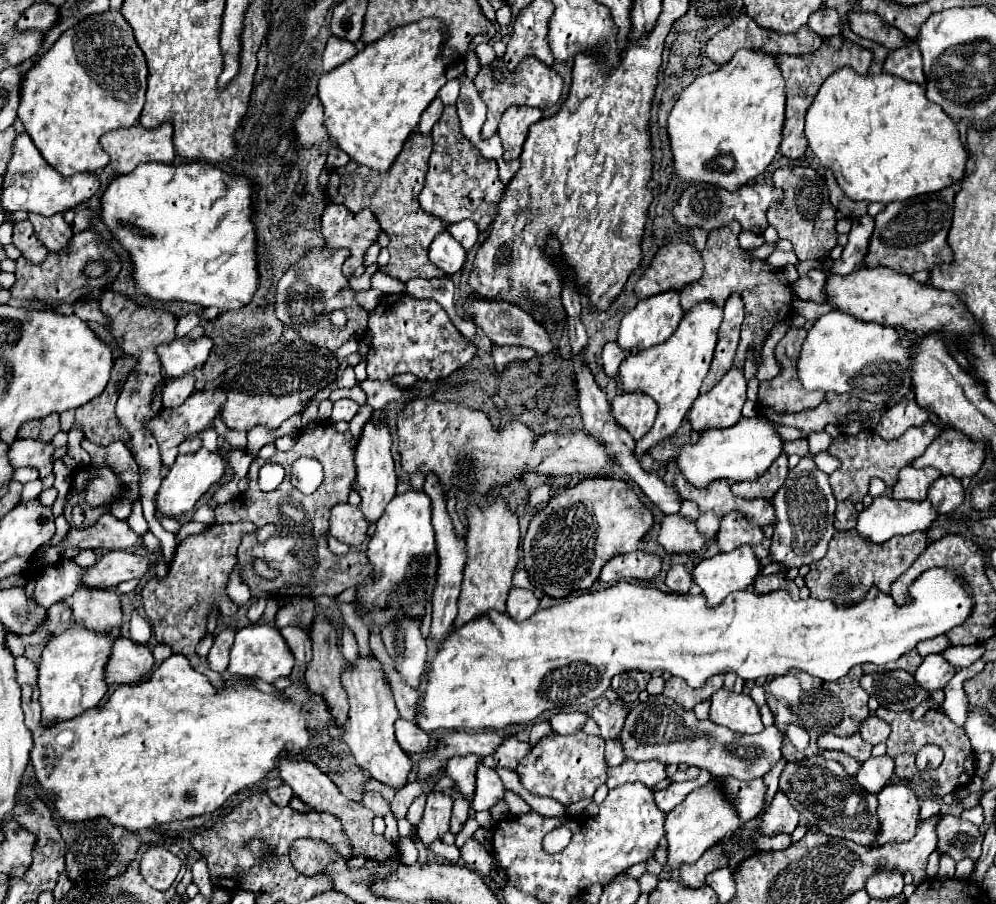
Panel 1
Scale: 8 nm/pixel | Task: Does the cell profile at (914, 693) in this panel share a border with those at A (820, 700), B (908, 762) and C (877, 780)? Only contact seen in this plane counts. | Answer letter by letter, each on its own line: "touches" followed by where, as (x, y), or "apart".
A: touches (862, 687)
B: touches (893, 710)
C: apart

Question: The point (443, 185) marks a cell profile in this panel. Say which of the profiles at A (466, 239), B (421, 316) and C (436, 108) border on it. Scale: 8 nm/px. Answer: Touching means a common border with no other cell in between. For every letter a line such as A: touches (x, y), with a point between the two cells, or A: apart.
A: touches (463, 220)
B: apart
C: touches (437, 120)

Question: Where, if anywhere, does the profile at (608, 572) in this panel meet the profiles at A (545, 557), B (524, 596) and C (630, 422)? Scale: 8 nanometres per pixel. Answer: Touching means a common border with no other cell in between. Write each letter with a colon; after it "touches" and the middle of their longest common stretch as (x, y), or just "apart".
A: touches (614, 557)
B: apart
C: apart

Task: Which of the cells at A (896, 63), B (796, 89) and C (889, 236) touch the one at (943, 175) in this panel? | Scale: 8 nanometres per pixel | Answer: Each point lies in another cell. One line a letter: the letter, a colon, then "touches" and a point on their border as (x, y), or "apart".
A: touches (904, 78)
B: touches (816, 94)
C: touches (918, 195)

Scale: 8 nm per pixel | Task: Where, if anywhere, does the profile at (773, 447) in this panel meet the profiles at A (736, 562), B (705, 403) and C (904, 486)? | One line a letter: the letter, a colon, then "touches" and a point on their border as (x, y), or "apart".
A: apart
B: touches (720, 427)
C: apart

